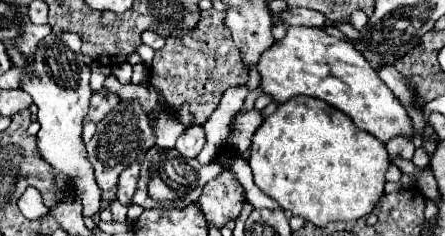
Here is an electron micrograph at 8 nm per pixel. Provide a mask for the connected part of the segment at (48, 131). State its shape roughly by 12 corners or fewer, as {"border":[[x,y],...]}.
{"border":[[50,33],[22,89],[38,149],[84,215],[100,211],[82,121],[90,67],[76,33]]}

